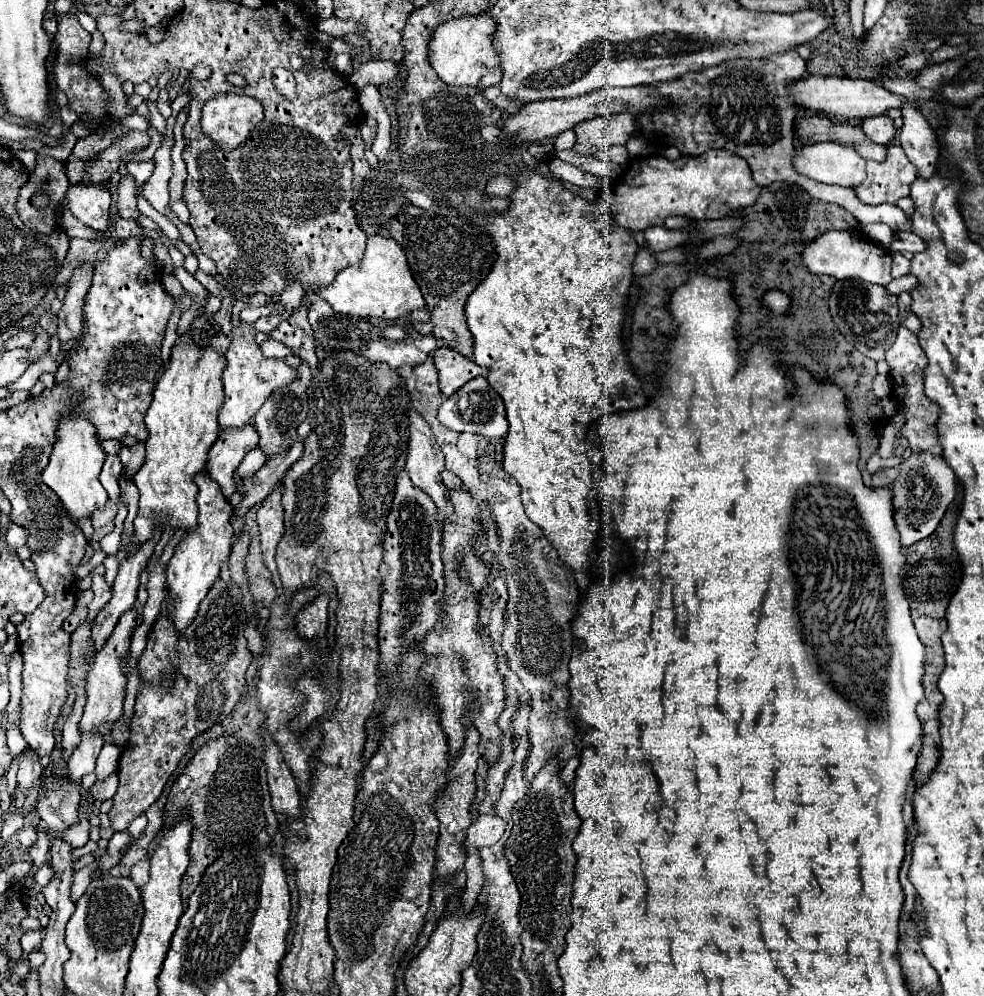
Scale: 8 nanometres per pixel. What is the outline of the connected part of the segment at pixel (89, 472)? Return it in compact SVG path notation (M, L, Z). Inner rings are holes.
M76 393L72 397L72 403L60 413L50 463L42 473L44 483L62 499L72 521L78 521L80 517L90 517L94 509L102 507L108 501L108 493L104 491L98 479L106 453L102 451L100 441L96 437L96 427L86 419L86 415L80 409L80 399L82 393Z

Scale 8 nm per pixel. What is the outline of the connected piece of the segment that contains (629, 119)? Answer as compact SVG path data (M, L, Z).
M622 113L612 119L596 117L590 121L582 121L574 127L576 145L572 151L582 157L594 157L598 151L604 151L612 145L626 143L634 133L634 115Z

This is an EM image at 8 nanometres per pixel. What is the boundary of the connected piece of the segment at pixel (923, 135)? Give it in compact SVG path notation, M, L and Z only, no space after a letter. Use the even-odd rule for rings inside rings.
M905 101L901 108L903 126L900 145L906 151L910 163L918 169L920 179L930 179L936 171L940 145L931 126L915 101Z

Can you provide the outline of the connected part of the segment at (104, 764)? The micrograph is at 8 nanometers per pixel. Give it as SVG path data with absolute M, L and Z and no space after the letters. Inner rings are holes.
M106 743L98 755L98 761L96 761L96 777L102 779L102 777L108 777L110 773L114 773L118 767L118 759L120 759L118 749L114 745Z

